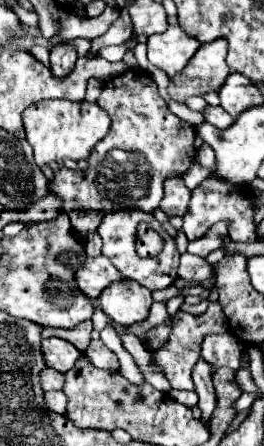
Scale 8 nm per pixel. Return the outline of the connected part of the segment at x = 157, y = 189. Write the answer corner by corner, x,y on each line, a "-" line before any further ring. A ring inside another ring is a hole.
127,70
121,76
107,80
101,90
101,96
97,98
97,104
111,116
113,124
111,124
107,138
103,138
103,142
97,142
95,150
87,158
89,168
85,172
61,168
55,172
53,182
49,182
49,190
63,198
63,210
69,214
73,230
79,232
81,236
85,236
91,230
97,230
99,220
101,220
101,218
89,216
89,220
83,222
83,216
85,216
83,210
87,214
91,214
91,212
103,214
103,212
111,212
111,210
131,210
131,208
143,210
143,212
153,212
163,198
163,182
173,176
183,176
195,160
195,144
193,144
195,128
189,122
177,118
169,110
167,102
157,92
157,84
145,72
-
113,154
125,154
125,160
119,162
113,158

